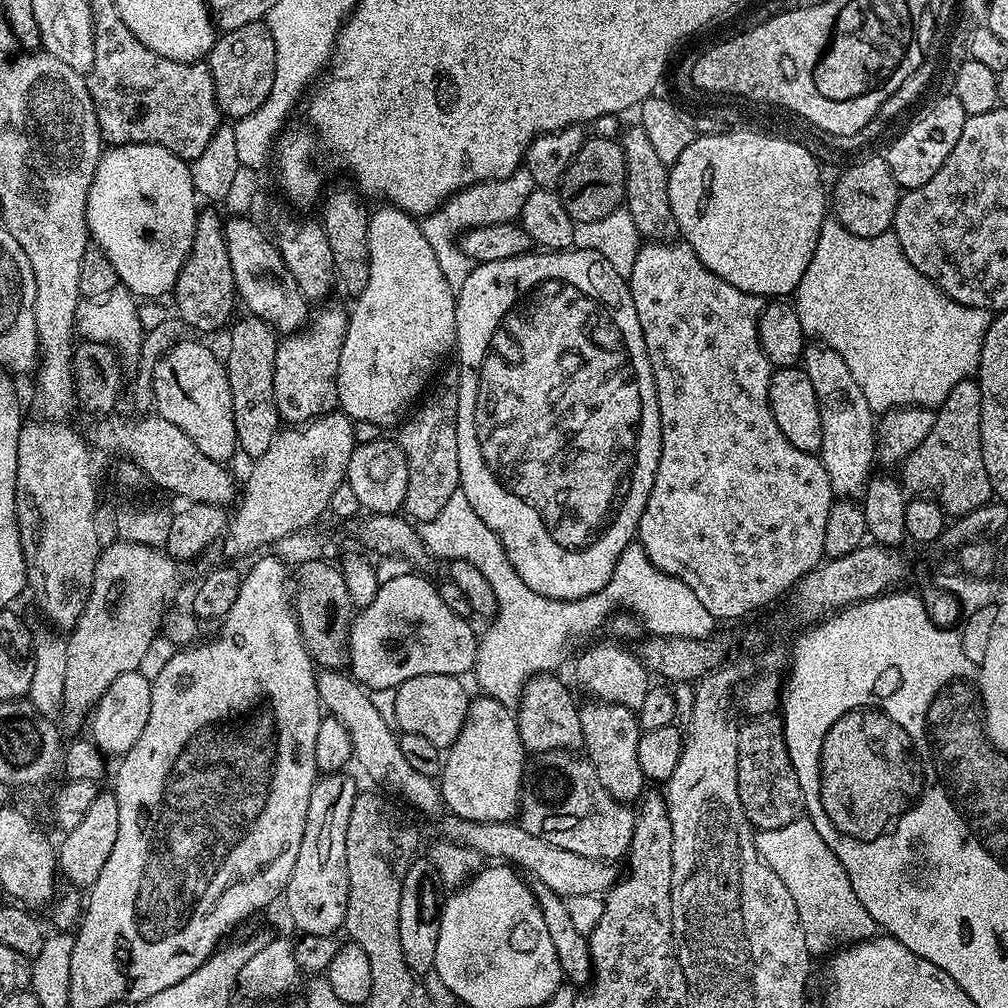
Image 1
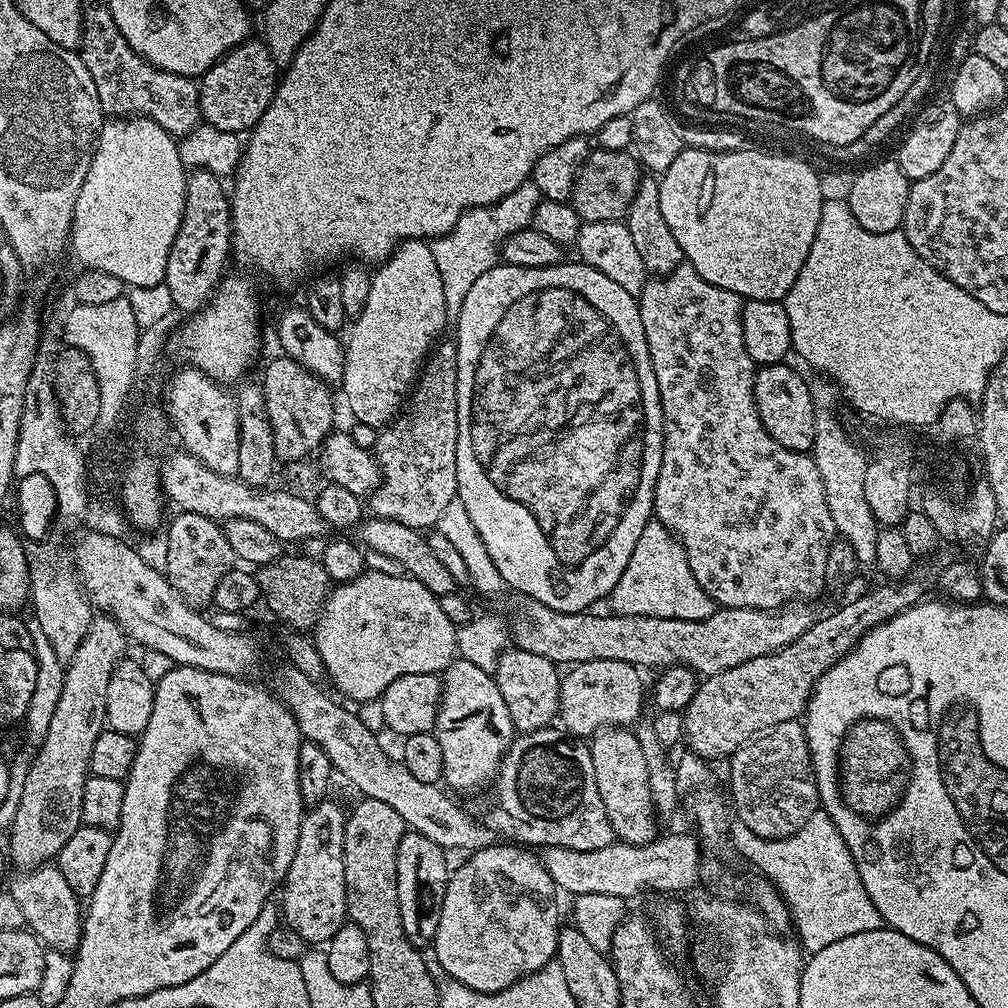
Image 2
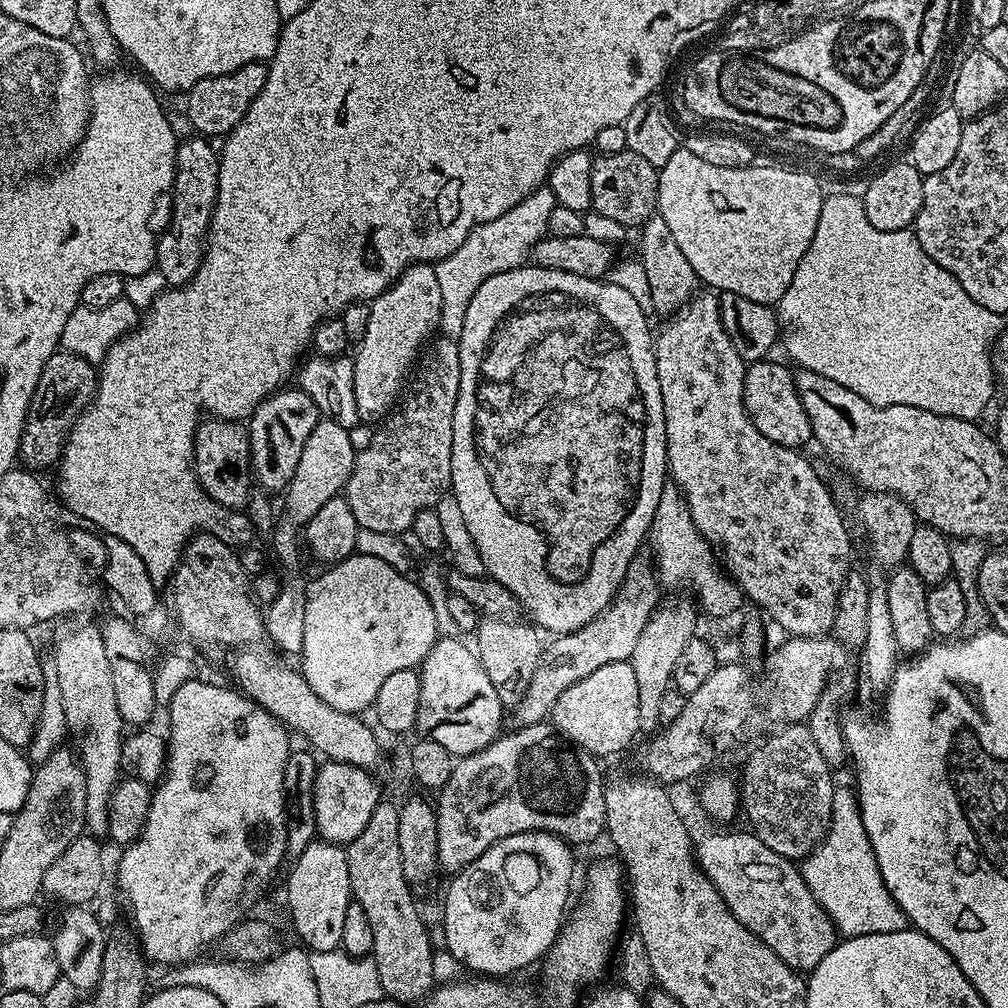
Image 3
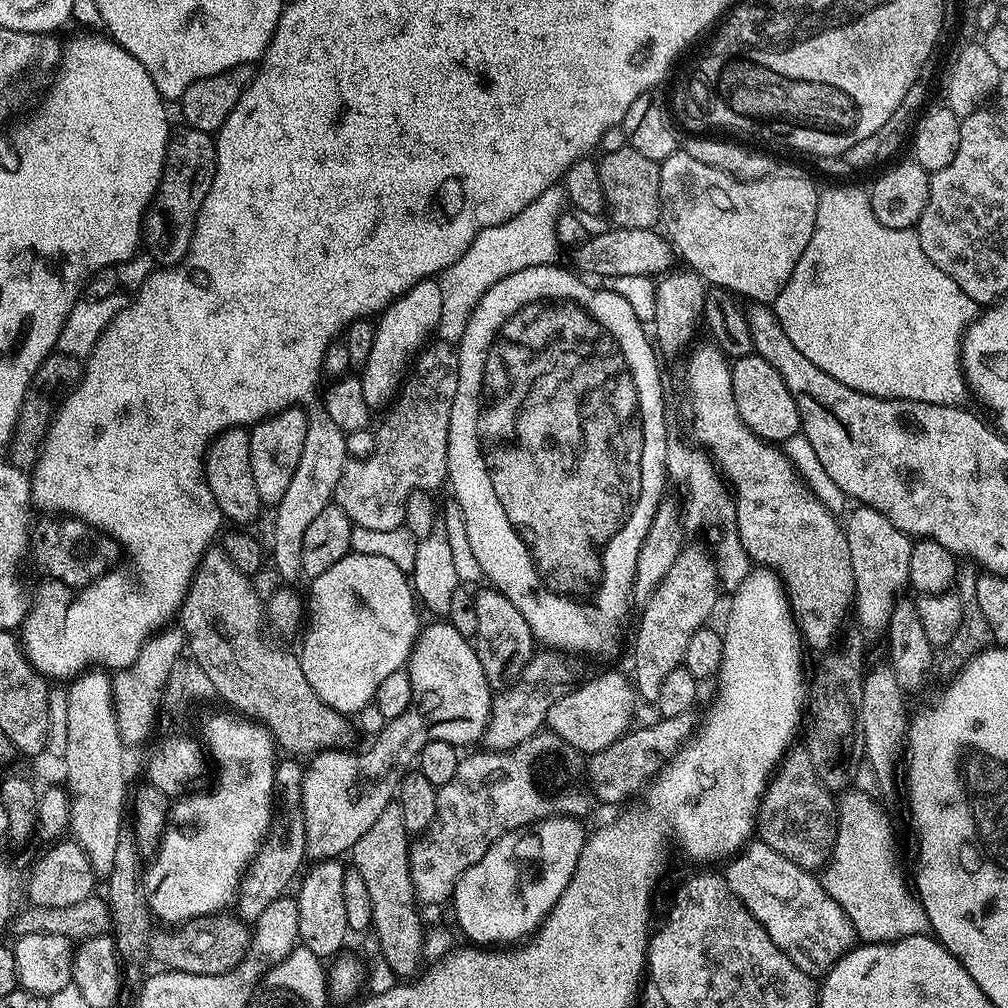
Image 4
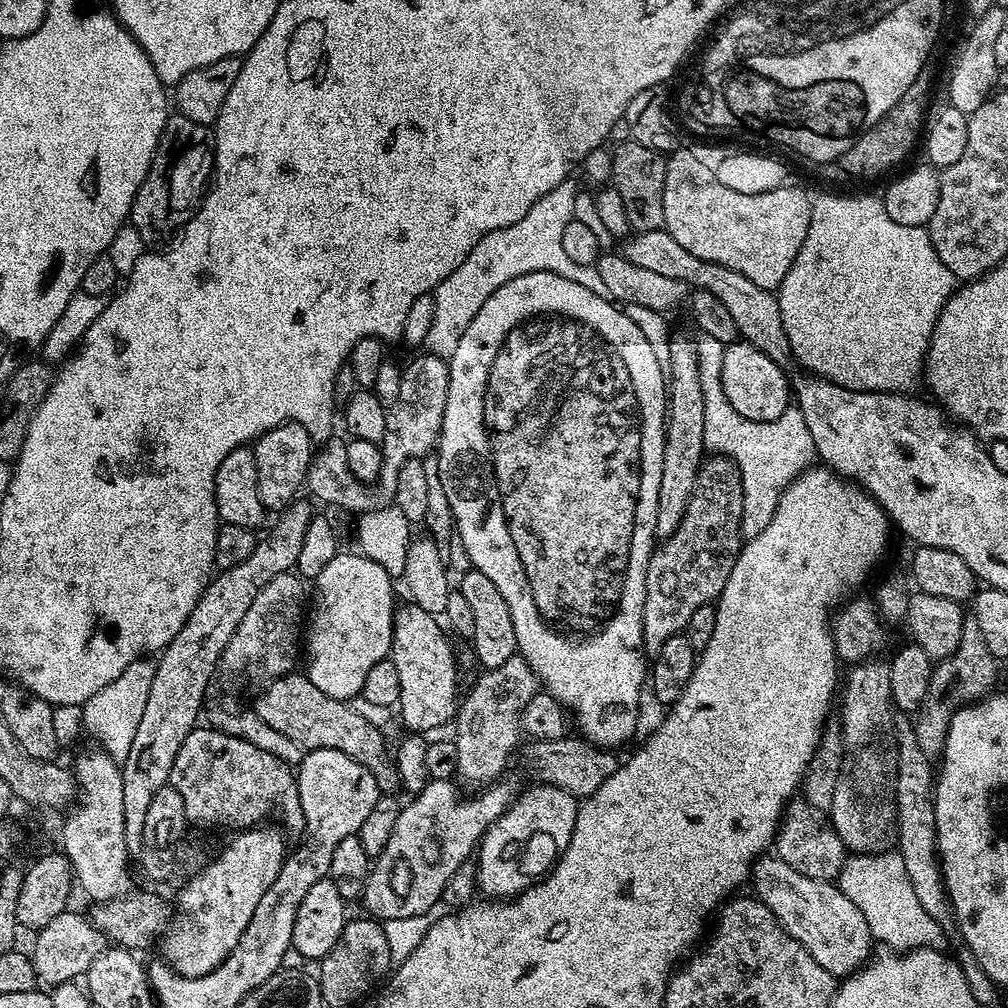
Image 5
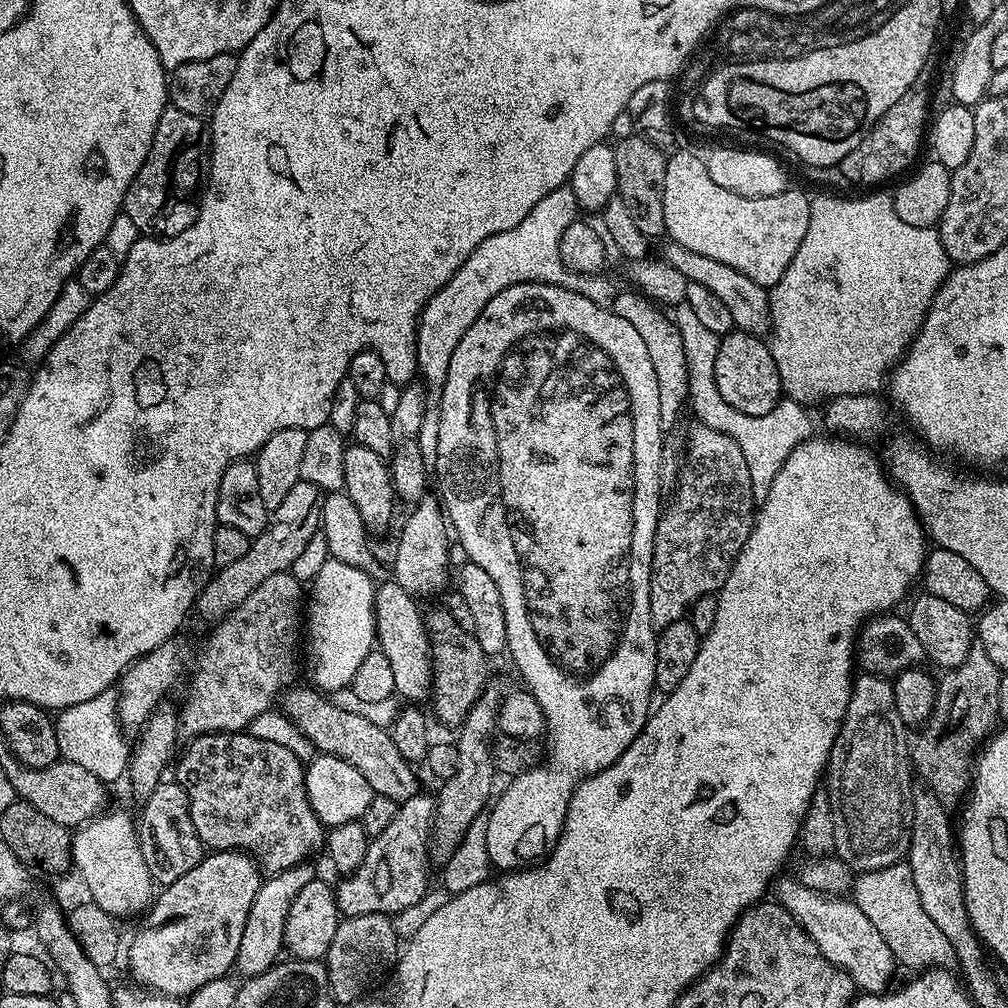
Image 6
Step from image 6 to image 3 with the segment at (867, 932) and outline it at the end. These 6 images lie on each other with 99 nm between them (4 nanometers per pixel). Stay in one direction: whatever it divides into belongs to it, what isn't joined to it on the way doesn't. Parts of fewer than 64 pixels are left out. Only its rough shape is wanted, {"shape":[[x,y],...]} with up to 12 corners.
{"shape":[[712,832],[694,860],[782,962],[838,943],[799,867],[755,832]]}

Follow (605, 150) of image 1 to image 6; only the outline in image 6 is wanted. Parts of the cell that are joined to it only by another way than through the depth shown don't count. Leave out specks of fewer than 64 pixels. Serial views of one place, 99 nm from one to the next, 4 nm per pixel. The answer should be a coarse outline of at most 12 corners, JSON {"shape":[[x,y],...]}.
{"shape":[[635,134],[615,141],[615,195],[663,237],[668,156]]}

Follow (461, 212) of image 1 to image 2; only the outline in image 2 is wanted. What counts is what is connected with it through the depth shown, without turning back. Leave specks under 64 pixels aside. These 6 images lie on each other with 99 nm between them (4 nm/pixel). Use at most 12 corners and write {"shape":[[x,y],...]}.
{"shape":[[528,179],[466,210],[431,241],[449,317],[531,225],[541,199]]}

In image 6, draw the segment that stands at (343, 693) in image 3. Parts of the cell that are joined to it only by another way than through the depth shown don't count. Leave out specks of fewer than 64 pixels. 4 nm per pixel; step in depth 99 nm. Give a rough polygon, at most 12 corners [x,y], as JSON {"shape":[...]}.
{"shape":[[329,558],[311,581],[312,680],[349,687],[376,644],[377,585]]}

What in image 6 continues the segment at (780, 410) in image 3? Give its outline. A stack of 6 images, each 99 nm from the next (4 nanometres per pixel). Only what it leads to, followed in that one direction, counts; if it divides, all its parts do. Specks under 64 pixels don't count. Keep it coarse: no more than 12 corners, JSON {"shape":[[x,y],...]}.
{"shape":[[750,332],[720,337],[719,393],[743,414],[782,399],[771,347]]}

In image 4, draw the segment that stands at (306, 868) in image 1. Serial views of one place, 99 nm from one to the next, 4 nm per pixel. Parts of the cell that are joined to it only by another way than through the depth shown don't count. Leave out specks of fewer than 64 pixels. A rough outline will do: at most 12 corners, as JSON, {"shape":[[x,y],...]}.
{"shape":[[339,859],[299,881],[299,943],[335,957],[350,936]]}

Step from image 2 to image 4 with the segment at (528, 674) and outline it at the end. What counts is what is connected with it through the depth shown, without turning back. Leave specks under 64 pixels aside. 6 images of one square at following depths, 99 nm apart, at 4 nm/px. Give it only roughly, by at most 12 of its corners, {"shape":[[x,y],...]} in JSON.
{"shape":[[475,593],[474,647],[489,685],[507,686],[534,655],[518,606]]}

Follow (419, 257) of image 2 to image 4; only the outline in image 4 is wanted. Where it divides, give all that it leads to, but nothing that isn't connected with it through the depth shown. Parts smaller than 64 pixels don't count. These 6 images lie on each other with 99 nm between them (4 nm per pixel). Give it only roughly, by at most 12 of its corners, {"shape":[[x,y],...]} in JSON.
{"shape":[[439,279],[384,309],[359,373],[366,406],[391,405],[442,318]]}

